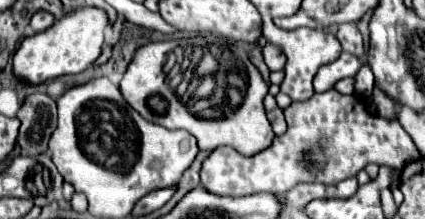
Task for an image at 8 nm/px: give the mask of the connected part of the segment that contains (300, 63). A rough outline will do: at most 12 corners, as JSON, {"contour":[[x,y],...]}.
{"contour":[[263,21],[263,37],[287,57],[281,91],[309,99],[321,65],[341,55],[333,33],[279,29]]}

